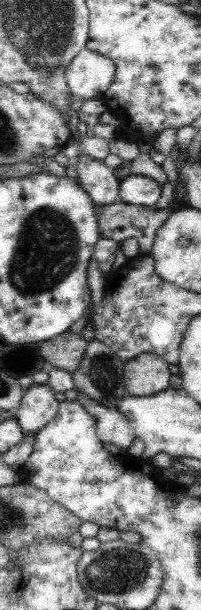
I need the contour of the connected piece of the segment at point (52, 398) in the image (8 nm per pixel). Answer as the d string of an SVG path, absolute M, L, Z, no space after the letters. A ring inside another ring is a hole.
M33 383L31 388L25 390L19 412L16 418L23 429L23 435L38 433L38 431L55 418L59 411L56 400L56 391L49 383Z

